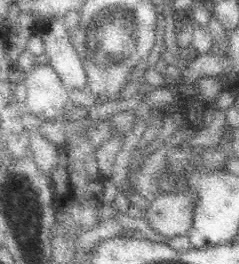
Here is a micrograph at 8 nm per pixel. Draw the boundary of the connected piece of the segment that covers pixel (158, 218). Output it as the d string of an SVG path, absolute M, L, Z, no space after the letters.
M160 194L149 203L144 220L164 238L187 236L192 224L194 202L186 194Z

